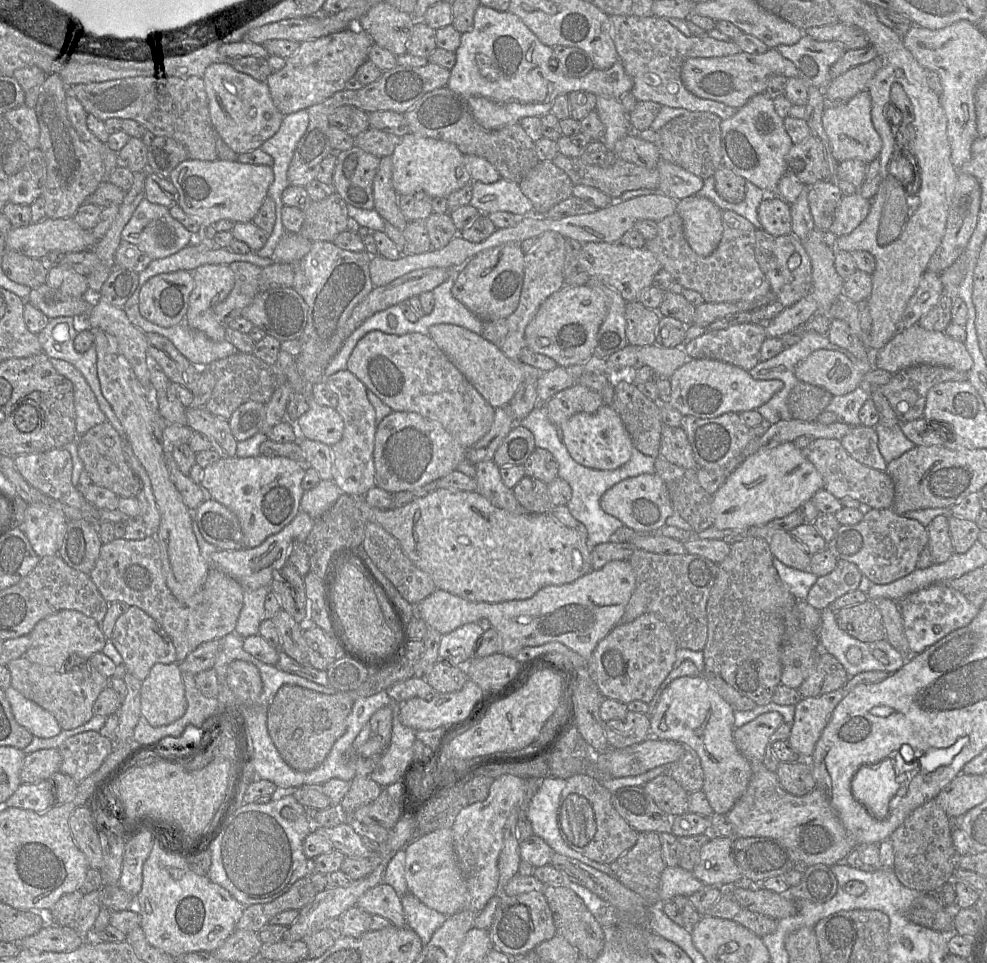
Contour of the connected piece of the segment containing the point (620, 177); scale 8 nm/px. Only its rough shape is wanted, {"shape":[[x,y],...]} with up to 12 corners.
{"shape":[[559,153],[552,162],[574,185],[613,199],[658,189],[657,168],[619,158],[607,168]]}

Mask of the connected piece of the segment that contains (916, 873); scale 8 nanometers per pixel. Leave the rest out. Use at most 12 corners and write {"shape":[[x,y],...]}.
{"shape":[[935,799],[891,834],[893,871],[933,893],[957,868],[952,820]]}

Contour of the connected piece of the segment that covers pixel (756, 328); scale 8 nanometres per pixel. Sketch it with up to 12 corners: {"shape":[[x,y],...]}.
{"shape":[[740,323],[688,341],[693,359],[749,371],[760,362],[765,324]]}

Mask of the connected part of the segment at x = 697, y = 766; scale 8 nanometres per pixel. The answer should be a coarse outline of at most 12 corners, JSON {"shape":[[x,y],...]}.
{"shape":[[692,750],[668,767],[685,791],[702,789],[704,773]]}

